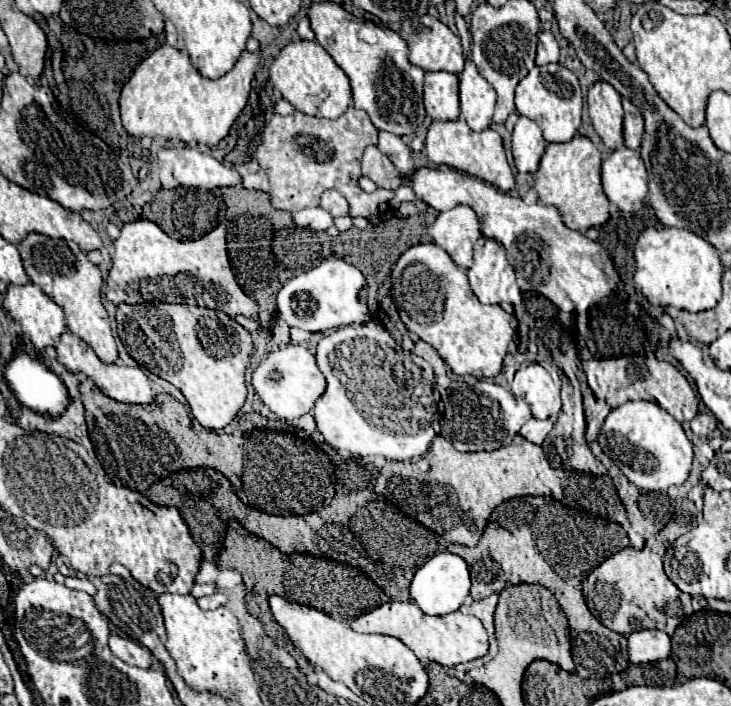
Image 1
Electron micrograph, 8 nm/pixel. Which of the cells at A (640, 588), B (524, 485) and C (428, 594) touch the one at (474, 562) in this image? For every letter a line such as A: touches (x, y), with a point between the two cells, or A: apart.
A: touches (586, 602)
B: touches (533, 495)
C: touches (459, 556)

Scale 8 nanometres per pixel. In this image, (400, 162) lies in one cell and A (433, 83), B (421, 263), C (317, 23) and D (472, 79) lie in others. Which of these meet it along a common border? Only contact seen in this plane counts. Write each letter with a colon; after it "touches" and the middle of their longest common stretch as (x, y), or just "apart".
A: apart
B: apart
C: touches (392, 133)
D: apart

